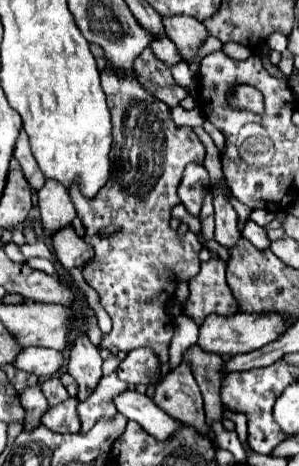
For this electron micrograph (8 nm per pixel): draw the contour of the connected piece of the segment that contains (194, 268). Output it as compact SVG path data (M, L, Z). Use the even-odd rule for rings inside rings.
M107 63L105 71L101 73L101 87L107 95L107 107L113 121L113 139L117 139L117 147L111 149L109 181L95 197L83 197L79 193L79 185L75 185L75 189L69 189L77 215L81 217L87 229L85 239L95 251L93 259L83 267L83 275L87 283L99 293L99 301L113 321L111 333L103 335L99 347L117 347L119 351L149 347L153 353L157 353L159 363L165 365L169 361L169 343L173 337L173 321L169 319L165 309L167 301L173 299L173 287L177 285L175 271L179 271L179 281L193 277L199 271L199 251L203 247L199 241L179 241L177 233L169 227L169 213L173 205L181 203L177 187L183 179L183 169L189 163L203 165L205 149L203 145L199 145L193 129L177 127L169 117L169 107L163 105L159 99L151 97L147 91L143 91L135 77L121 79L115 73L111 73L111 65ZM107 225L117 225L119 231L109 237L101 237L99 231Z

